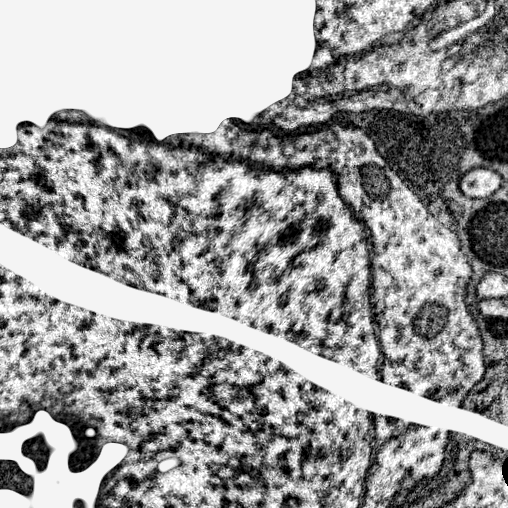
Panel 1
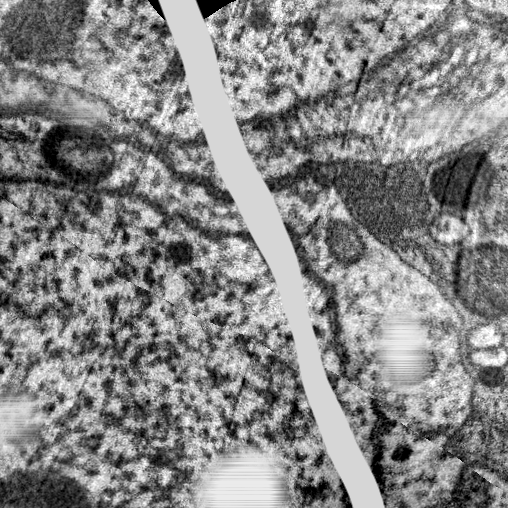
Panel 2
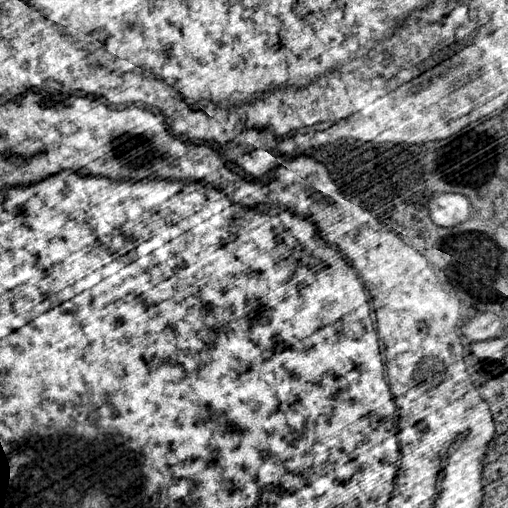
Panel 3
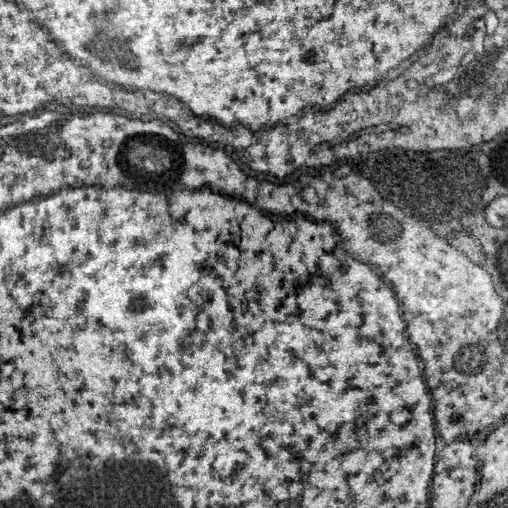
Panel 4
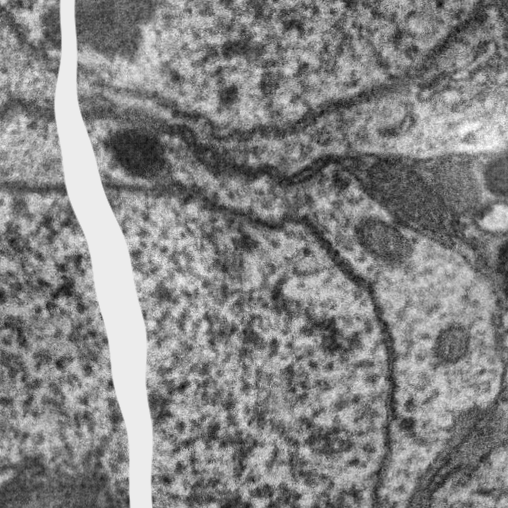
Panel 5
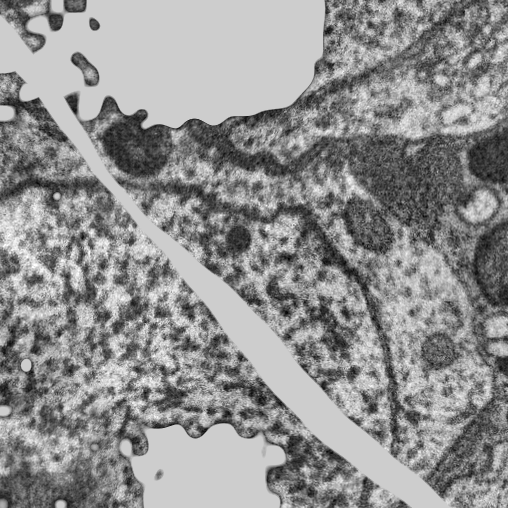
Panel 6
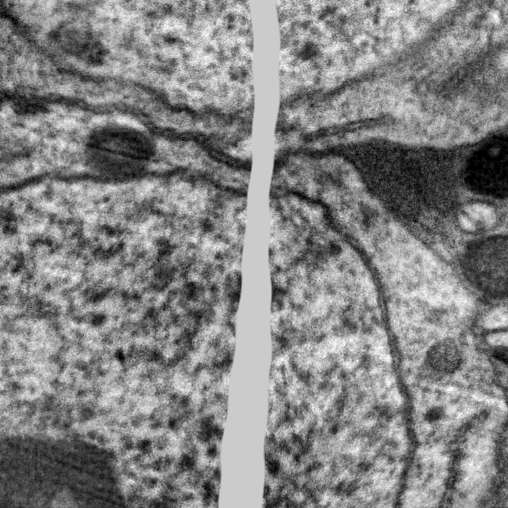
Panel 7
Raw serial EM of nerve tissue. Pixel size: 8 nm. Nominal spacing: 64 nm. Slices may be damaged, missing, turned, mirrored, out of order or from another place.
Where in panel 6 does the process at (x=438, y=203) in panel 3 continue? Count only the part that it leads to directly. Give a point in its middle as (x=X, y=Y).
(x=481, y=205)

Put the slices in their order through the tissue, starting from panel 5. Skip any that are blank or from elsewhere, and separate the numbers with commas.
5, 6, 2, 1, 4, 7, 3

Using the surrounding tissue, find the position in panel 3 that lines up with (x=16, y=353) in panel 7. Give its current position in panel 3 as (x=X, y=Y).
(x=41, y=349)

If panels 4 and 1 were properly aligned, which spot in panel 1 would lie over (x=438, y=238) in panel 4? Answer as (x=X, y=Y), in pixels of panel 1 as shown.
(x=412, y=197)

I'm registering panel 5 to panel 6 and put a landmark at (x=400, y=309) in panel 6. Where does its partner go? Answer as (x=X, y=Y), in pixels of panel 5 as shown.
(x=412, y=308)

